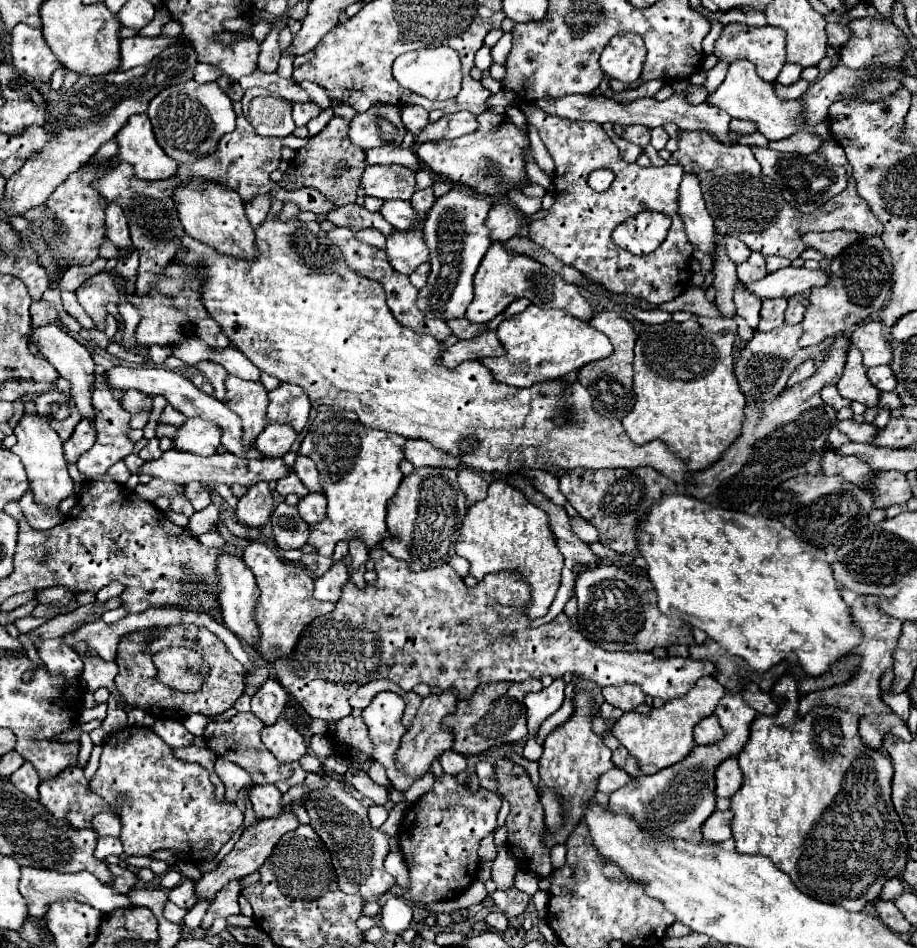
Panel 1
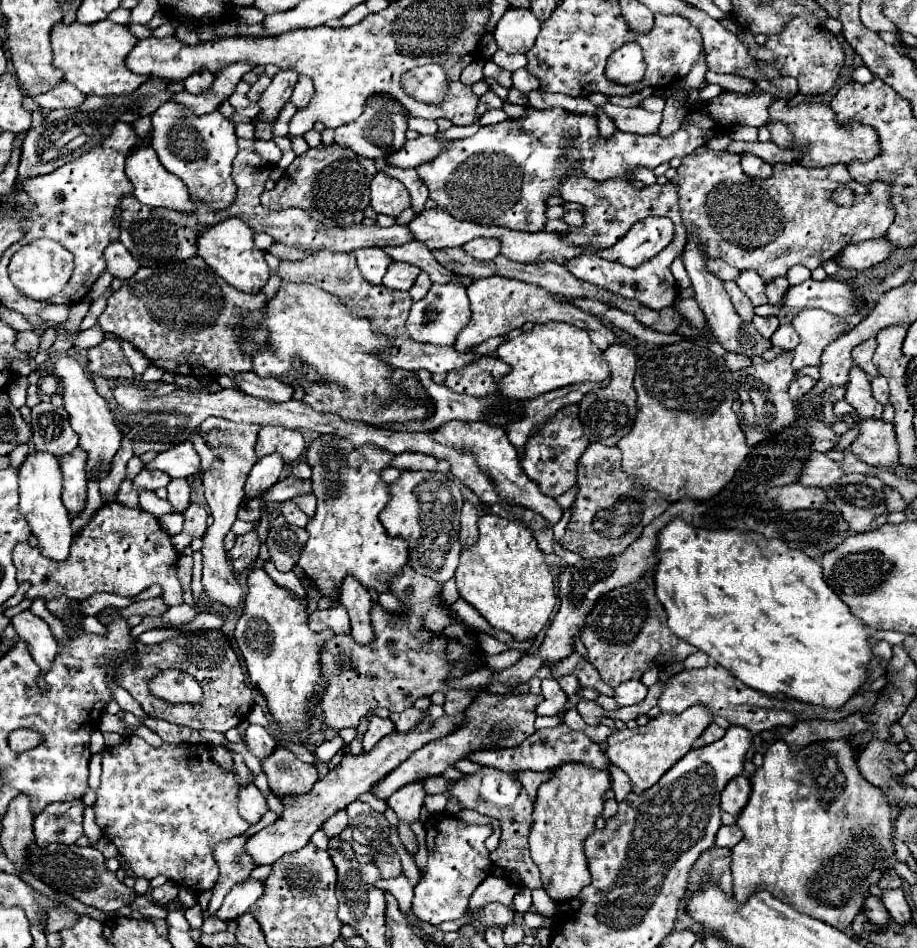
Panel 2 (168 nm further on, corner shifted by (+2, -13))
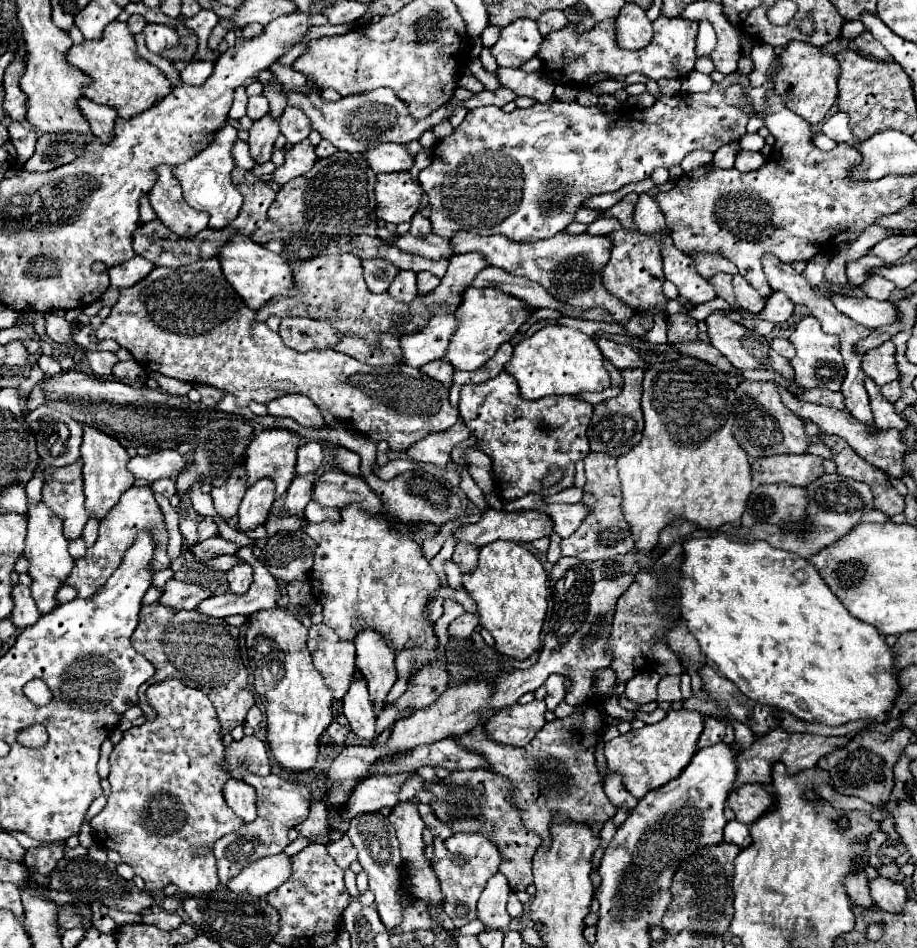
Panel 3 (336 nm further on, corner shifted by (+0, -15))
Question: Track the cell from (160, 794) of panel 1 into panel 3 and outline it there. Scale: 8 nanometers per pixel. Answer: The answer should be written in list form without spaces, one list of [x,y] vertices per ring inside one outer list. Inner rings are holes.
[[[176,677],[150,685],[146,697],[158,715],[154,721],[128,729],[122,741],[114,745],[108,775],[112,793],[106,807],[92,817],[90,825],[102,843],[108,849],[118,851],[134,873],[144,879],[146,891],[160,891],[168,883],[174,883],[188,897],[212,893],[218,887],[212,847],[220,837],[238,831],[238,827],[244,825],[244,821],[230,811],[222,793],[224,783],[230,779],[230,769],[226,769],[216,711],[202,689],[188,687]]]

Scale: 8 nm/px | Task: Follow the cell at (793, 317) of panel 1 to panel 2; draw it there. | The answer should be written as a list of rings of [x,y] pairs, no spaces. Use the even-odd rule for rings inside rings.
[[[780,325],[780,327],[776,329],[776,333],[770,337],[770,341],[772,341],[774,347],[792,351],[792,349],[798,345],[798,335],[796,335],[796,331],[792,329],[792,325]]]

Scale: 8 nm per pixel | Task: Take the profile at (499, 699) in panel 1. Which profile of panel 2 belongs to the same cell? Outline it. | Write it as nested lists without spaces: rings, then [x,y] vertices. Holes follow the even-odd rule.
[[[480,693],[480,697],[466,709],[466,723],[462,727],[414,751],[402,765],[398,765],[392,773],[388,773],[382,781],[378,781],[370,793],[382,801],[388,801],[388,797],[396,789],[400,789],[400,785],[406,785],[406,781],[422,781],[426,777],[440,775],[442,771],[446,771],[448,767],[454,767],[456,761],[464,759],[468,753],[476,749],[502,749],[502,747],[520,745],[526,737],[530,737],[536,731],[534,719],[536,719],[536,705],[540,701],[542,701],[542,695],[532,695],[532,693],[518,693],[510,697]]]

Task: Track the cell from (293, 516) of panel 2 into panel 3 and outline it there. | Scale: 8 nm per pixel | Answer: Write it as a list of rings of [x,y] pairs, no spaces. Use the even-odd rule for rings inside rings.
[[[304,475],[304,477],[294,479],[294,483],[288,487],[286,499],[284,499],[286,515],[304,519],[304,507],[310,501],[310,483],[314,483],[314,479],[316,479],[316,475]]]

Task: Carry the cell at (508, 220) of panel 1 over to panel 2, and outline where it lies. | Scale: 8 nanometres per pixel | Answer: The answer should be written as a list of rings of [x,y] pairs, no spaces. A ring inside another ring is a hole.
[[[472,239],[462,247],[470,257],[478,261],[492,261],[500,253],[500,241],[498,239]]]

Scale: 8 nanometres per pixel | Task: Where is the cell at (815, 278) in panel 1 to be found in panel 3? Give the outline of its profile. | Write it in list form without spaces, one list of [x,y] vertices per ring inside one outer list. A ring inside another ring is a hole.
[[[830,295],[830,301],[840,313],[844,313],[852,321],[868,329],[890,325],[898,317],[898,311],[890,301],[876,301],[870,297],[848,297],[848,295]]]

